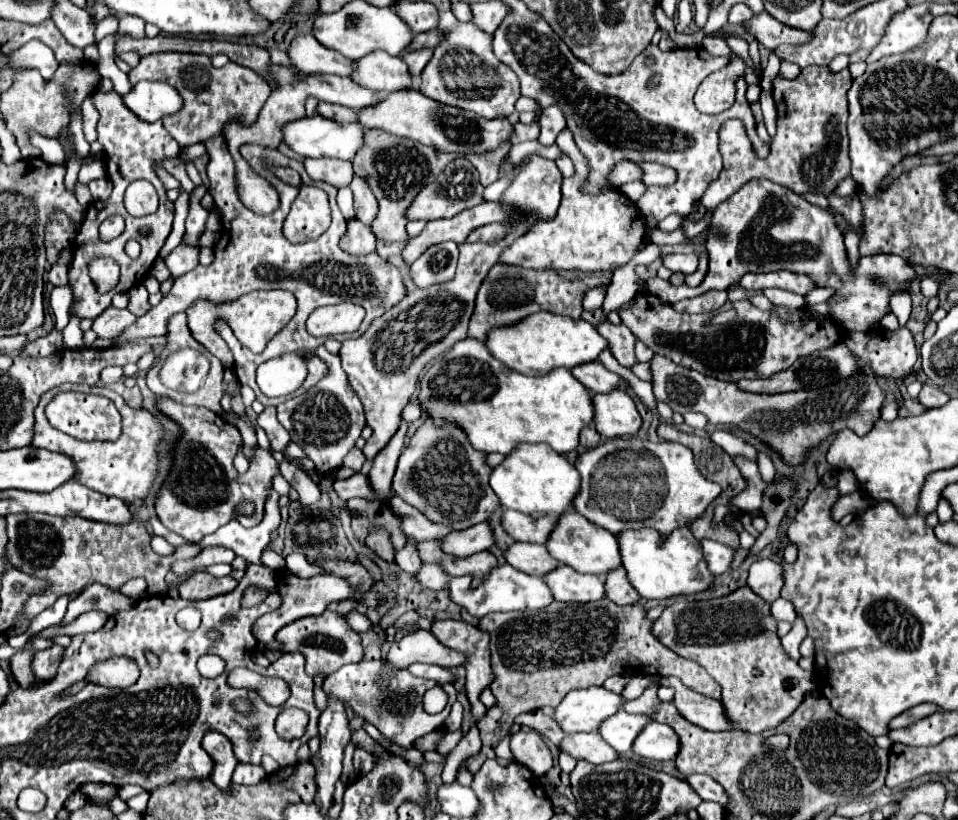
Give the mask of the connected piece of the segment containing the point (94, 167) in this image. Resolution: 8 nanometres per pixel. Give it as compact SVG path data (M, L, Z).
M94 160L94 162L82 166L82 170L80 170L80 174L78 174L78 180L80 180L82 184L90 184L92 180L96 180L96 178L100 178L100 176L106 176L104 162Z

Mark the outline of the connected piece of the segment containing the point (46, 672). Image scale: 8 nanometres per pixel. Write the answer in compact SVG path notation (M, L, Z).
M52 646L48 650L38 652L34 658L34 674L38 678L50 680L56 674L62 656L64 656L64 646Z

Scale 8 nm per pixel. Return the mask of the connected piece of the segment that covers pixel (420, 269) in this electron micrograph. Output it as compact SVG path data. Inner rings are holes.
M440 242L430 246L410 270L412 280L418 288L430 288L434 284L450 282L456 272L458 262L458 244L456 242Z

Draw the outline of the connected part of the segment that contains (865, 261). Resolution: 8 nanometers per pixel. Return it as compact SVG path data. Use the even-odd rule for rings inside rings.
M750 180L714 210L706 250L710 254L710 266L700 286L672 286L666 280L654 278L648 280L650 294L672 304L708 290L726 290L748 272L792 270L810 276L820 288L834 290L828 300L834 320L844 322L852 332L870 332L890 312L890 296L908 292L908 284L916 278L912 266L894 254L860 256L860 262L852 268L832 212L806 202L802 196L796 200L792 190L770 180Z

